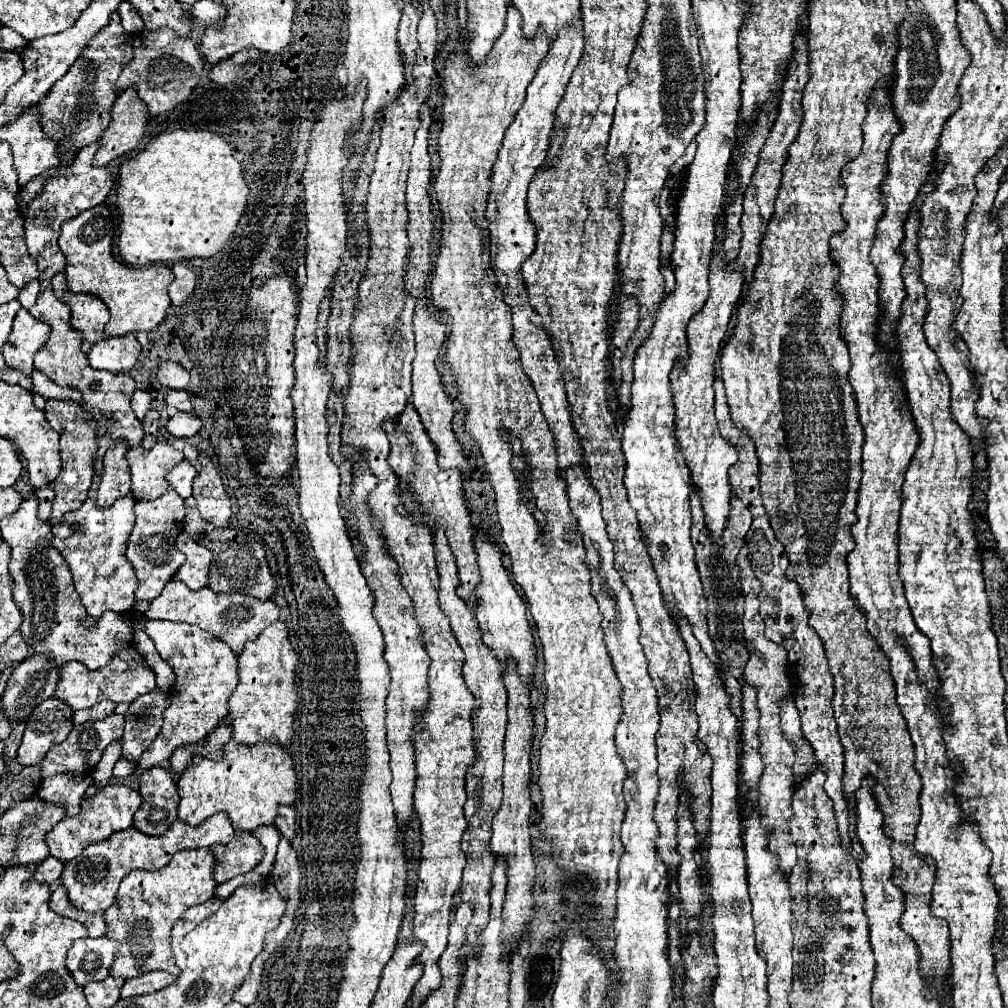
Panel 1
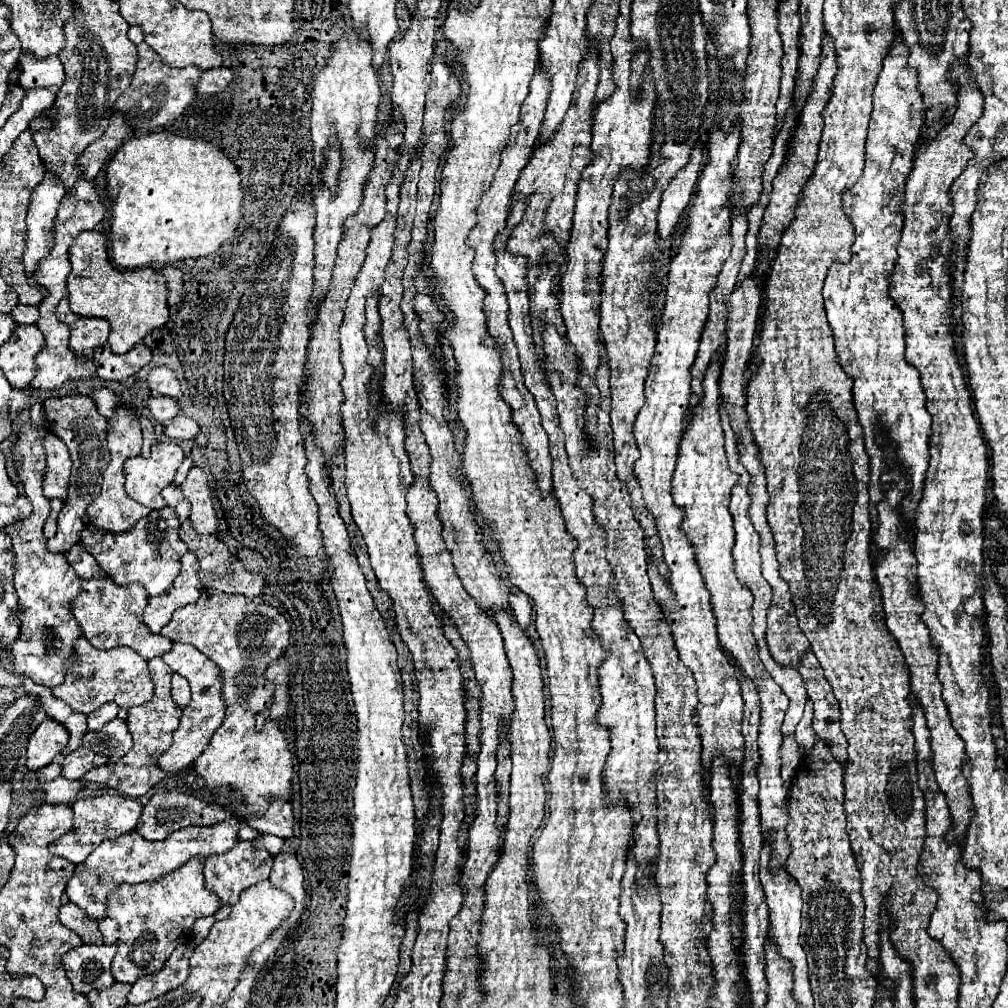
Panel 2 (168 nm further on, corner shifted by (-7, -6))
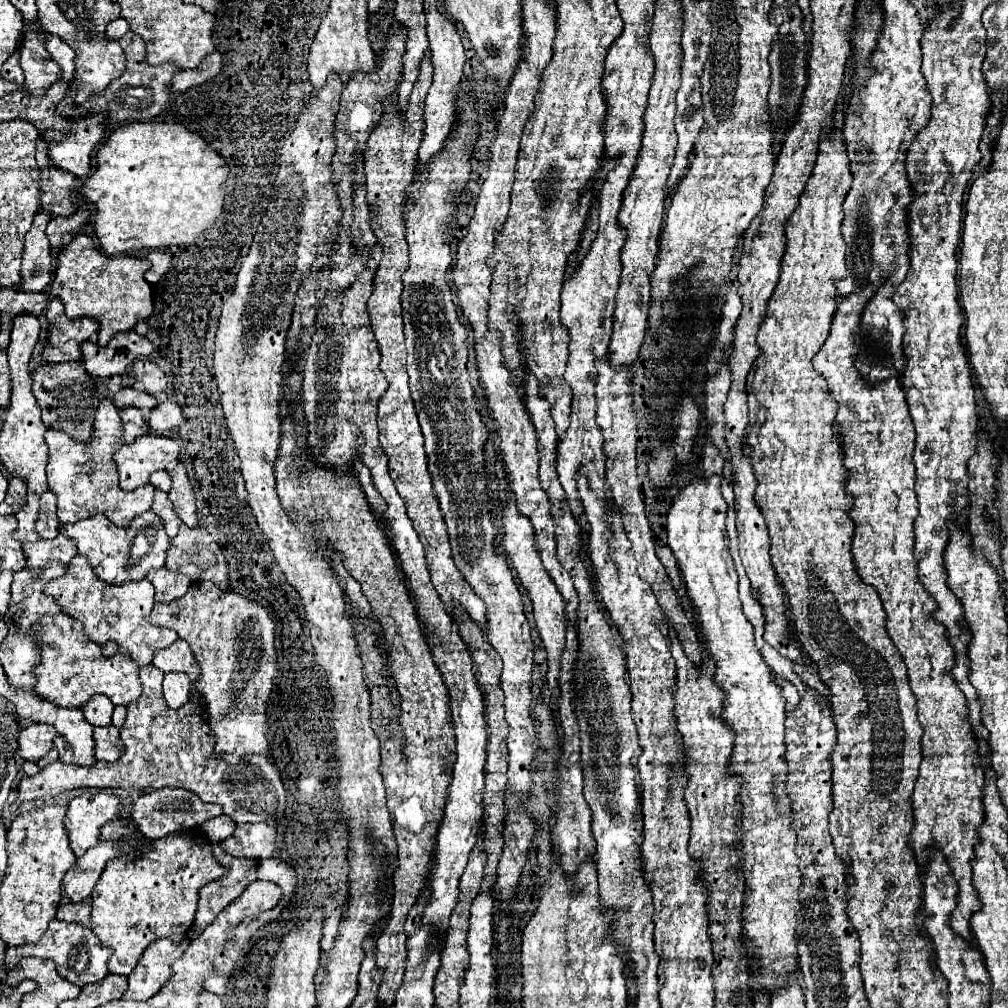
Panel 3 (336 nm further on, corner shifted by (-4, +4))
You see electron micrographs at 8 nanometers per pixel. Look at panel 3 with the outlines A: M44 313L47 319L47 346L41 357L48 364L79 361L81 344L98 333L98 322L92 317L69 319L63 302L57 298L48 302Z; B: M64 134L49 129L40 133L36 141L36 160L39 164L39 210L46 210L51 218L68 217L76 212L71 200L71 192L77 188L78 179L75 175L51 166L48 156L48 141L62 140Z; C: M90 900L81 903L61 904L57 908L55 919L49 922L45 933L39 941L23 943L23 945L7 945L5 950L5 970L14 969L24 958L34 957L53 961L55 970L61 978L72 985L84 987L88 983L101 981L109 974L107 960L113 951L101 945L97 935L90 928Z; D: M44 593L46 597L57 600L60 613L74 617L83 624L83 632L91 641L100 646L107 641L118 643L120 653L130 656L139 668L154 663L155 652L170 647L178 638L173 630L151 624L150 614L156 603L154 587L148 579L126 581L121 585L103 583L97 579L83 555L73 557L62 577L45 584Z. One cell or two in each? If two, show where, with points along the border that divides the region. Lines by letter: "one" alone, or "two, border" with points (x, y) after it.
A: one
B: one
C: two, border (55, 919), (74, 921), (89, 928)
D: one

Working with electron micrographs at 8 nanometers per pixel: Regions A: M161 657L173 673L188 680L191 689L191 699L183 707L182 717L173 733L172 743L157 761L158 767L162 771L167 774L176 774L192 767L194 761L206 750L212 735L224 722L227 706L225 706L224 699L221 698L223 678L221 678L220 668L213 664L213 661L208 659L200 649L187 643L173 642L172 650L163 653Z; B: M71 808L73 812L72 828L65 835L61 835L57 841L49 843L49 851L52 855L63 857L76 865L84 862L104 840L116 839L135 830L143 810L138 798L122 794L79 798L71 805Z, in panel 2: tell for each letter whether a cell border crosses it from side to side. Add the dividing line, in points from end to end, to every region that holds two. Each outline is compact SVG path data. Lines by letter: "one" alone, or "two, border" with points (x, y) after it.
A: one
B: one

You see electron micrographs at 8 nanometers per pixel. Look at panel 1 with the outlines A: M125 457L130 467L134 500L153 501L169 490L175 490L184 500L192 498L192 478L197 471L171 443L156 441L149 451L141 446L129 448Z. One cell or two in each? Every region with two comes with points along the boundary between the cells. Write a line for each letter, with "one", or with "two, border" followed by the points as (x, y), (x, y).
A: two, border (184, 460), (179, 462), (165, 476), (166, 482), (171, 489)

